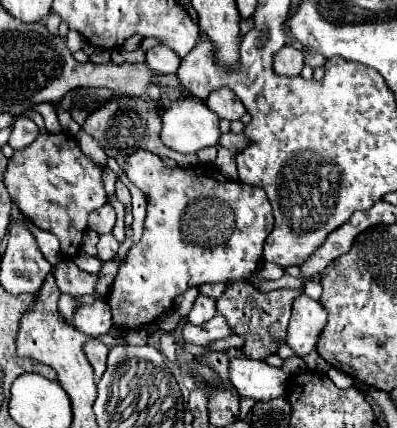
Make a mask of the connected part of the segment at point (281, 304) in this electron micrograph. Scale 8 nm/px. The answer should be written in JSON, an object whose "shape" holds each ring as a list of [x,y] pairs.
{"shape":[[[235,280],[227,286],[227,292],[217,300],[217,312],[227,318],[227,324],[245,338],[245,356],[249,359],[263,360],[277,352],[277,348],[285,342],[287,322],[291,318],[293,300],[301,294],[301,288],[297,290],[275,290],[261,294],[245,280]]]}

